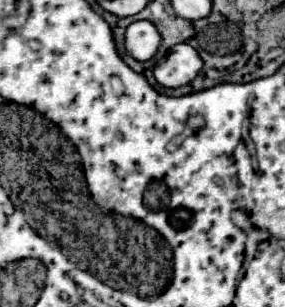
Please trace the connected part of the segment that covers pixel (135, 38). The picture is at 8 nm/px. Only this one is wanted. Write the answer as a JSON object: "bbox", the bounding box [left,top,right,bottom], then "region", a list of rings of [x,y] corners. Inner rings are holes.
{"bbox":[125,21,161,61],"region":[[[135,21],[127,27],[125,47],[137,61],[151,59],[161,45],[161,33],[151,21]]]}

